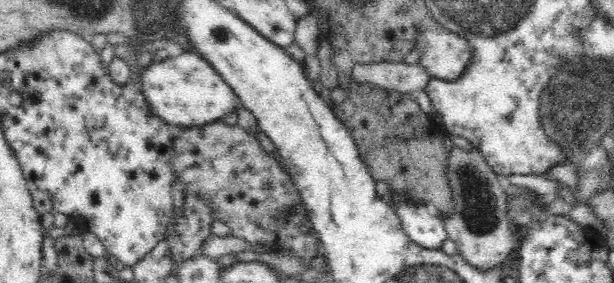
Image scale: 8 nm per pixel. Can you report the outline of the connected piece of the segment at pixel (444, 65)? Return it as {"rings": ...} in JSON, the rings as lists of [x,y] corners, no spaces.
{"rings":[[[433,23],[417,33],[415,49],[420,51],[419,62],[429,75],[446,81],[457,80],[472,57],[467,39]]]}

